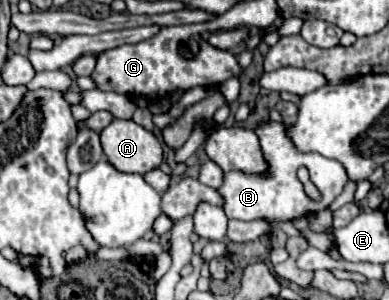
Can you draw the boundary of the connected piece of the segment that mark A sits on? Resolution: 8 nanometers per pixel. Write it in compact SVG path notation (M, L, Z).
M113 120L101 132L107 160L121 172L147 174L163 162L163 142L133 120Z

